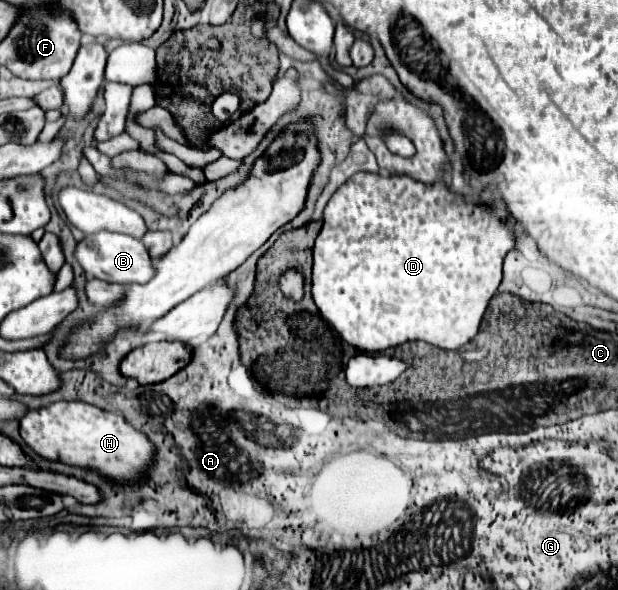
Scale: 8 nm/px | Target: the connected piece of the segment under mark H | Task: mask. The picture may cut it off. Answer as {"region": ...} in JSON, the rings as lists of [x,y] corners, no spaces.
{"region":[[[59,400],[37,410],[29,410],[27,416],[21,418],[21,438],[45,458],[73,466],[89,466],[119,482],[133,482],[141,478],[153,456],[149,440],[141,436],[141,432],[135,432],[121,414],[105,412],[79,400]]]}

